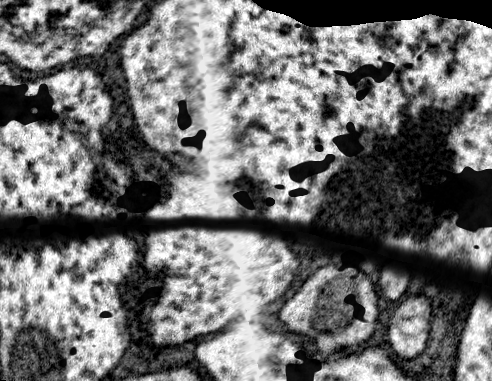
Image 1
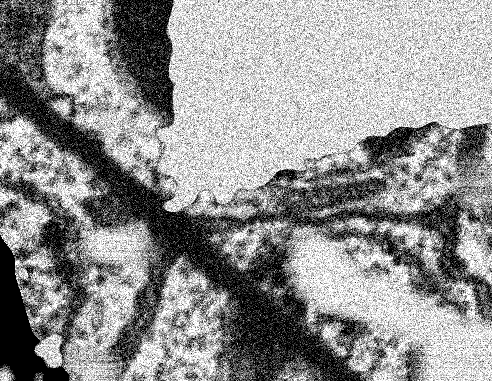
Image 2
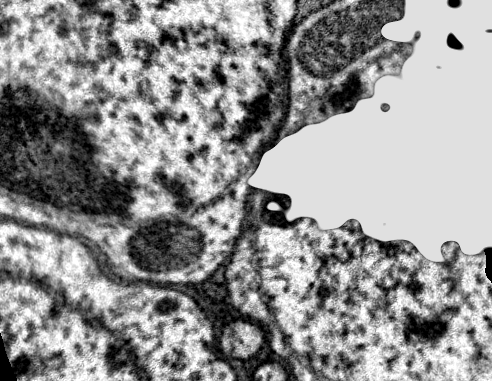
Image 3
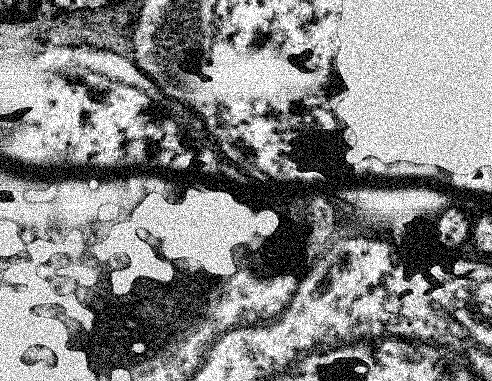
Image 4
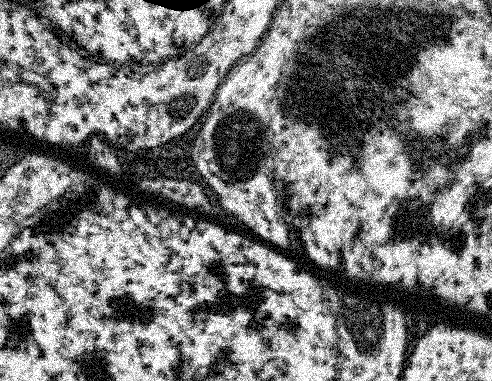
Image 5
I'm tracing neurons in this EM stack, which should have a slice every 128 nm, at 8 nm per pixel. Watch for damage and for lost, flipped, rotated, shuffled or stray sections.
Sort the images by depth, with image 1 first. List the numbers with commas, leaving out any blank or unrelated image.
1, 2, 5, 4, 3

